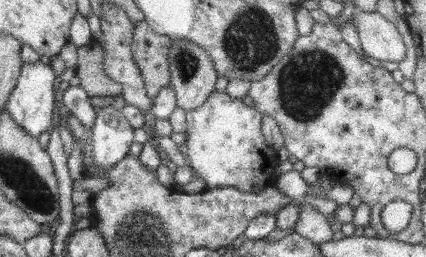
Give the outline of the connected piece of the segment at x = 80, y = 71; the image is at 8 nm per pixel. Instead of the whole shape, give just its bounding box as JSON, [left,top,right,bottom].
[75,39,122,97]

